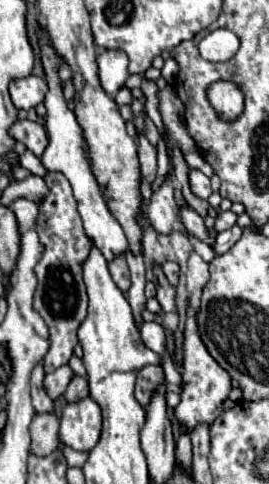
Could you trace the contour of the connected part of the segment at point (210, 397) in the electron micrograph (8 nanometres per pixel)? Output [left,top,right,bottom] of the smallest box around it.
[174,307,232,435]

